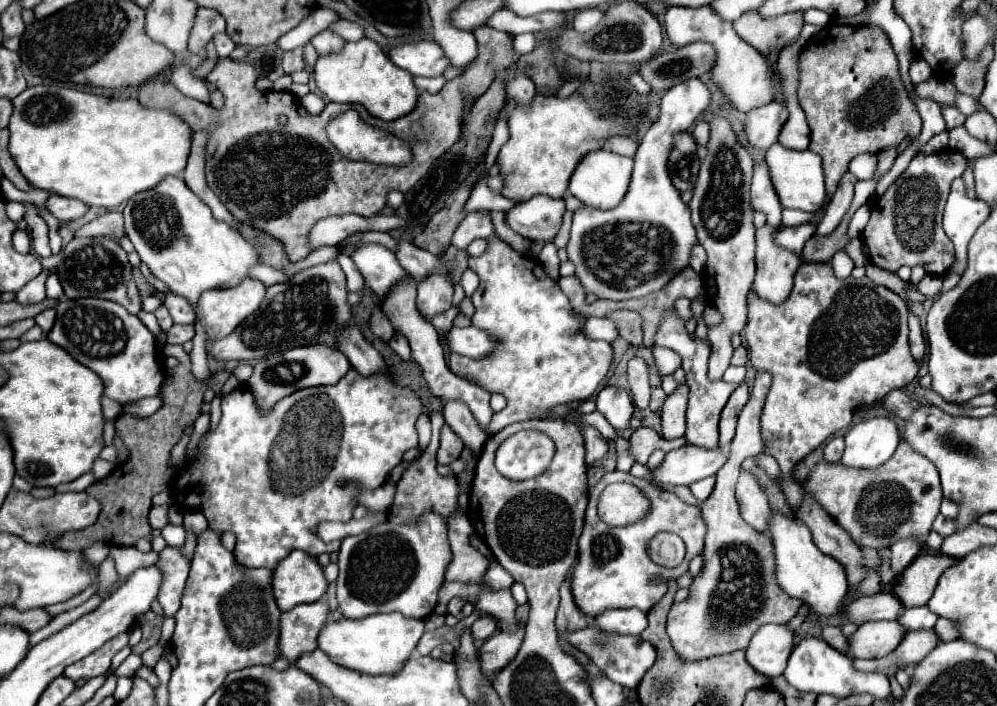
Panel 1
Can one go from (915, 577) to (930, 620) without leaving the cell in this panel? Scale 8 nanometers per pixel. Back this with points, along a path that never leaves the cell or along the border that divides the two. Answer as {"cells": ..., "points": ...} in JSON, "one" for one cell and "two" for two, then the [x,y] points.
{"cells":"two","points":[[903,611],[906,611],[908,608],[927,605]]}

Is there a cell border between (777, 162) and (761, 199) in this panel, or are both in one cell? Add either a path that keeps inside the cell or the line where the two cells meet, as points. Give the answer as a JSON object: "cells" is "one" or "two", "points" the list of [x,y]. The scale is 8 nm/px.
{"cells":"two","points":[[761,157],[763,159],[766,159],[767,167],[769,168],[769,173],[772,182],[774,183],[775,191],[778,193],[783,208]]}

